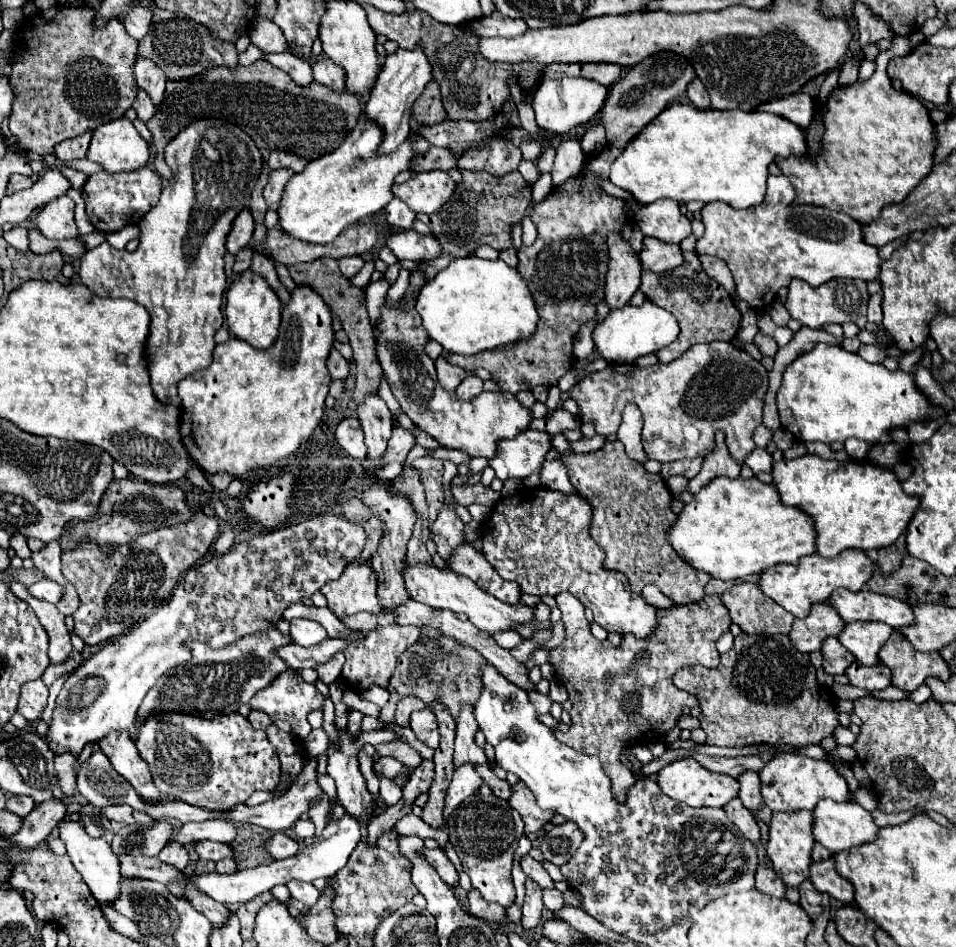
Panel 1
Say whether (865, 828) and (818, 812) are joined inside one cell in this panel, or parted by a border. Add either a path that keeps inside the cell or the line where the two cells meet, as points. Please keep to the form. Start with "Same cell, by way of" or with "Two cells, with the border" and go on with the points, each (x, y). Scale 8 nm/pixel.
Same cell, by way of (825, 811)

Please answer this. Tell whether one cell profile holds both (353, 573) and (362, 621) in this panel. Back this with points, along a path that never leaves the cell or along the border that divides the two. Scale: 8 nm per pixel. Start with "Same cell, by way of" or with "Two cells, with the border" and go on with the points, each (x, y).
Two cells, with the border (339, 617), (351, 616), (352, 614), (357, 614), (360, 612), (366, 612), (373, 615), (378, 615), (379, 613), (383, 612)

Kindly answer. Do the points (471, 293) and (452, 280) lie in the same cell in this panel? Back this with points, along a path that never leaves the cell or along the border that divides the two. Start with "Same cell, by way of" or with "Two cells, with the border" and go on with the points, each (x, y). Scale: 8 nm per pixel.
Same cell, by way of (463, 284)

